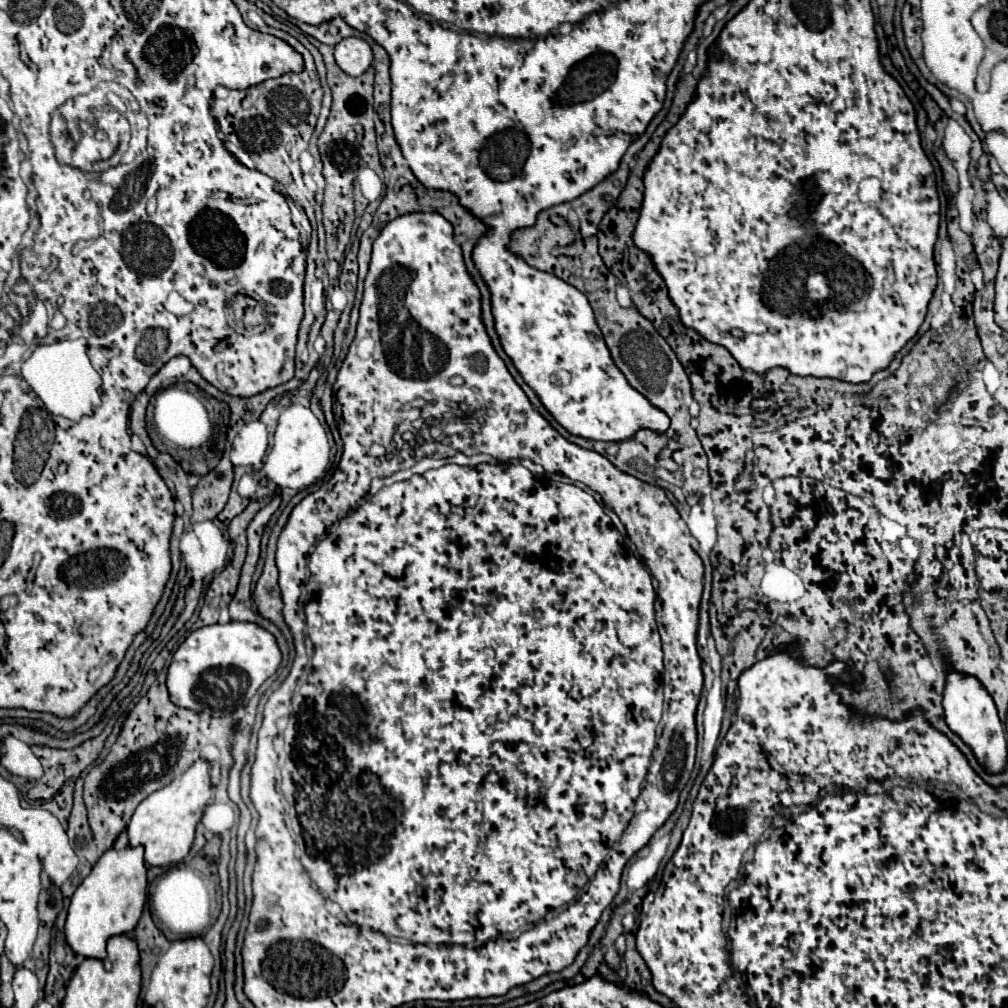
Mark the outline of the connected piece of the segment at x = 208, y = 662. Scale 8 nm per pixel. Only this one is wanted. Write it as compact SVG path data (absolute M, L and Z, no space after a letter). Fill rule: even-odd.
M227 622L203 626L191 632L175 650L167 668L167 690L175 706L211 716L229 716L235 708L245 706L257 688L281 664L281 652L273 634L249 622Z

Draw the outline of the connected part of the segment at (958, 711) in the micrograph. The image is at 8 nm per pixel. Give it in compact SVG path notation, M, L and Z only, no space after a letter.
M945 664L945 690L943 690L943 708L945 708L945 720L949 728L961 736L965 744L971 746L979 762L989 772L1001 772L1007 762L1007 738L1005 738L1005 724L999 720L997 706L985 686L969 674L955 672L949 664Z

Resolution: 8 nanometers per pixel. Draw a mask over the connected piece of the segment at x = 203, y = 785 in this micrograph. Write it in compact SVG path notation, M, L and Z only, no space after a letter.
M197 760L181 778L149 794L135 808L127 824L129 846L143 846L145 864L149 866L169 866L169 864L181 862L189 854L189 848L195 838L195 828L201 822L211 790L213 788L209 784L209 766L205 760Z

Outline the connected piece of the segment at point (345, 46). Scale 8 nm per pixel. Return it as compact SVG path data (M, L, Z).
M343 38L335 46L335 62L349 76L361 76L373 62L373 52L363 38Z

